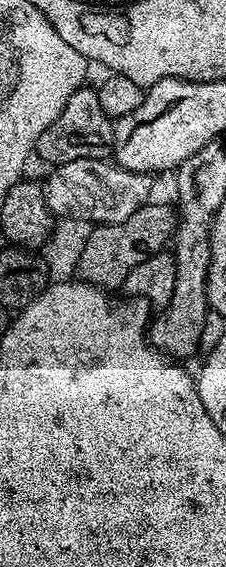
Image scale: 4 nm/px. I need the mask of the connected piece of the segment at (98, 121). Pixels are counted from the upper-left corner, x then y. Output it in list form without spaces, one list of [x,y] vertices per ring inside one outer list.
[[[85,85],[66,101],[62,113],[42,133],[42,137],[36,139],[35,154],[41,155],[49,165],[57,165],[79,159],[107,160],[113,154],[112,133],[114,130],[113,120],[102,109],[102,101],[98,101],[96,87]]]

